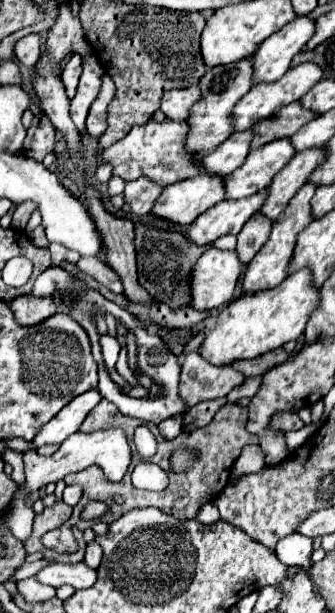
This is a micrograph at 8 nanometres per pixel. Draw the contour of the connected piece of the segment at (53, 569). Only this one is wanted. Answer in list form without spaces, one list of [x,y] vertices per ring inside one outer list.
[[[85,562],[79,564],[51,564],[37,572],[37,580],[47,586],[63,586],[69,584],[75,590],[91,588],[97,580],[97,570],[91,570]]]

